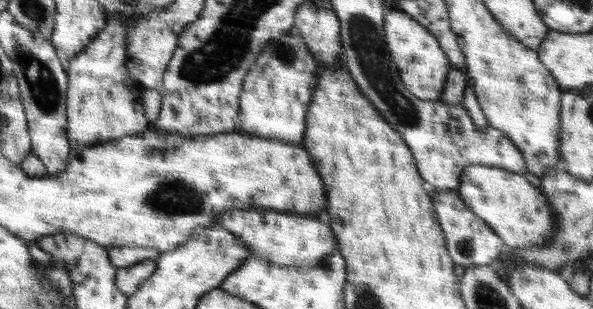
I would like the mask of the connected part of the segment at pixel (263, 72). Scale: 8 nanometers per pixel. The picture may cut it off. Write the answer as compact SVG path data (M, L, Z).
M289 31L272 38L255 59L244 80L243 88L239 95L239 112L236 119L238 121L237 131L266 139L278 139L294 145L303 143L306 110L309 107L317 84L315 77L319 72L318 69L318 62L309 52L305 42L290 36Z

